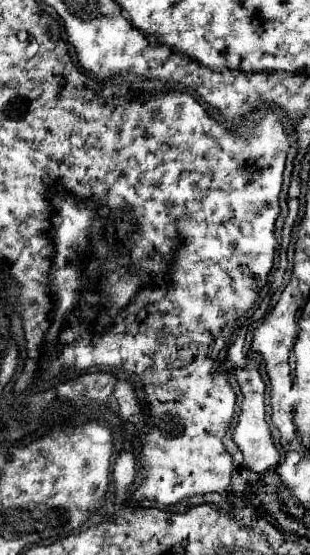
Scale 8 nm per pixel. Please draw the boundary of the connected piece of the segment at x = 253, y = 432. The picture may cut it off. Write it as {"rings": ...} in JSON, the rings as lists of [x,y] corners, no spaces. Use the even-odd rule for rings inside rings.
{"rings":[[[262,395],[262,403],[246,403],[246,419],[240,419],[234,427],[234,443],[238,445],[238,449],[244,455],[244,467],[262,475],[266,473],[270,467],[274,467],[278,463],[278,449],[274,447],[270,429],[266,425],[266,415],[264,415],[264,395]]]}

